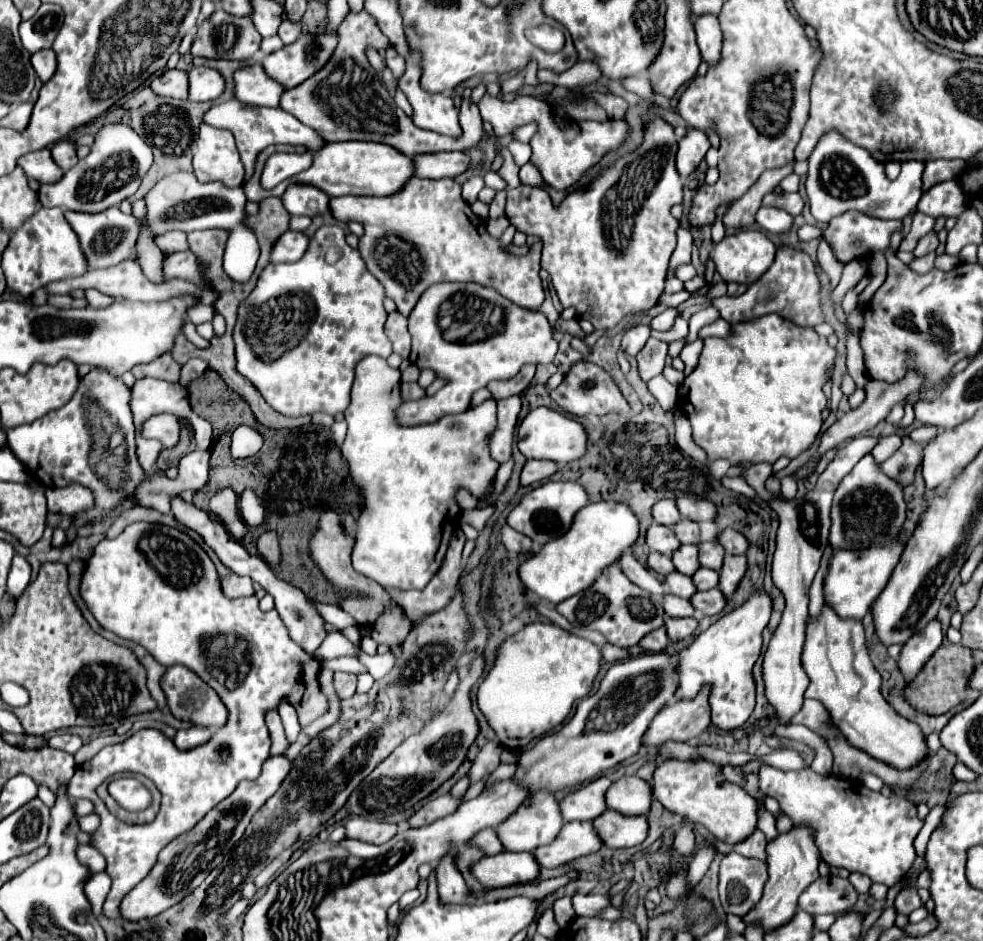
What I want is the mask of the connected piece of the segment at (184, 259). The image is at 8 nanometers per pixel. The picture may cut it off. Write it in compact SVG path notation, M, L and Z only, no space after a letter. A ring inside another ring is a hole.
M191 250L173 252L173 254L165 256L163 272L165 272L167 280L169 278L185 278L185 280L191 280L191 282L203 286L203 280L199 280L201 264L195 260L195 254Z

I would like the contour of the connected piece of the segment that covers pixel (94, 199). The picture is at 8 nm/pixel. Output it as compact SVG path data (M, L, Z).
M107 124L97 134L87 158L79 160L77 166L67 170L59 182L41 184L39 202L45 208L59 206L63 210L75 212L103 212L105 208L117 206L137 192L143 176L151 168L151 162L151 146L145 144L137 132L133 132L127 124Z

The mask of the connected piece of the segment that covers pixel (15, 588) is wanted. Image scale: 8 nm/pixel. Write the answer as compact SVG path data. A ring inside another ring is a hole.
M17 554L13 558L13 564L11 564L11 572L9 572L9 580L7 580L7 592L11 596L19 596L27 588L29 576L31 576L29 562Z

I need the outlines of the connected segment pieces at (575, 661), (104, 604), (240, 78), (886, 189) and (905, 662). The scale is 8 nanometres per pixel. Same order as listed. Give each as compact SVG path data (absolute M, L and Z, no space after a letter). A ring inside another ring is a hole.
M533 622L501 644L495 666L479 686L477 702L497 738L517 750L517 740L529 742L559 726L573 704L589 696L601 666L601 650L593 642L559 626Z
M135 522L127 526L115 540L101 540L93 552L93 564L89 562L87 572L81 580L81 596L87 602L89 610L97 618L97 622L115 632L121 638L133 640L151 652L155 660L159 660L163 666L175 666L183 664L191 668L195 674L199 674L211 688L217 690L221 700L229 708L229 720L223 728L217 730L217 734L203 746L197 746L189 752L181 752L175 748L175 744L161 734L159 730L139 730L131 734L127 740L119 744L105 746L93 760L83 762L77 766L77 772L73 774L69 782L69 792L75 798L87 798L95 804L95 812L101 818L99 830L93 834L93 846L105 856L107 860L107 874L113 880L111 892L107 894L107 900L103 904L103 912L109 918L119 916L119 900L139 882L147 872L153 868L157 854L179 834L191 830L215 804L219 804L223 798L227 798L235 786L241 780L253 780L261 774L261 764L269 756L269 732L265 726L265 714L269 710L277 710L283 700L293 704L301 728L309 726L313 720L323 716L329 710L329 700L319 688L319 670L323 660L333 660L339 656L359 656L359 646L353 644L343 632L335 630L327 636L321 650L315 654L307 654L303 648L299 648L289 636L287 628L283 628L283 622L279 620L279 614L275 610L261 612L259 600L255 596L251 598L237 598L229 600L225 598L219 574L215 570L215 564L207 556L207 552L191 540L185 532L179 532L177 528L163 526L163 524L147 524L147 522ZM313 662L313 680L311 670L305 672L307 664ZM119 772L137 772L143 776L151 776L155 786L161 790L161 810L157 818L151 824L143 824L139 828L127 828L121 820L117 820L105 806L105 802L97 796L97 786Z
M261 64L245 66L235 72L235 96L245 104L279 108L279 100L287 88L269 78Z
M829 130L821 136L809 156L805 190L811 214L817 222L829 222L847 210L857 210L879 220L903 220L921 198L921 170L923 164L911 160L901 164L896 180L889 180L883 164L873 160L865 148L855 146L839 132Z
M933 620L933 624L927 624L927 628L923 628L923 632L915 632L915 636L911 636L911 640L903 646L901 656L897 660L905 684L909 684L921 672L925 662L933 656L935 648L941 646L941 640L943 634L939 620Z

